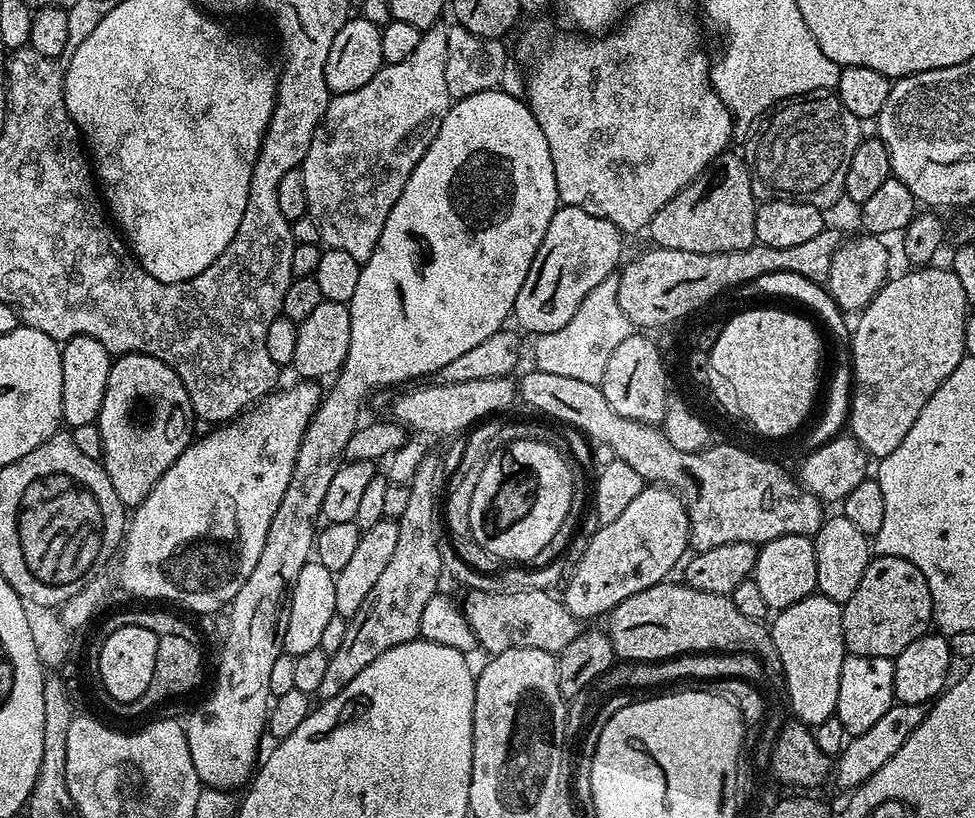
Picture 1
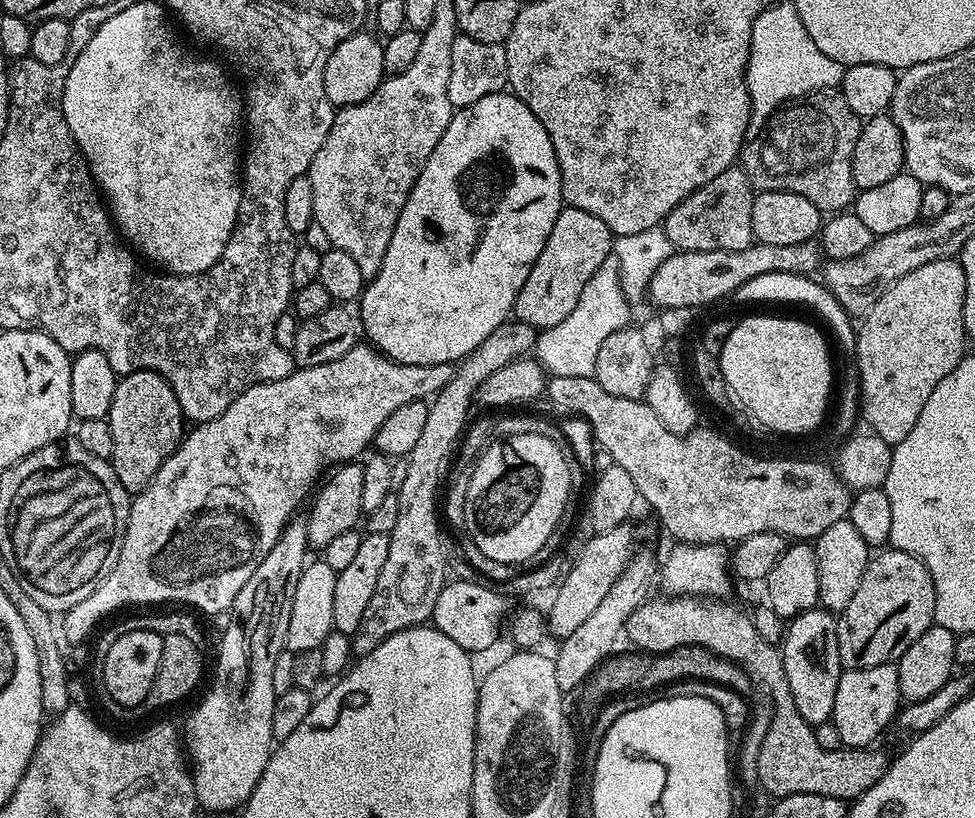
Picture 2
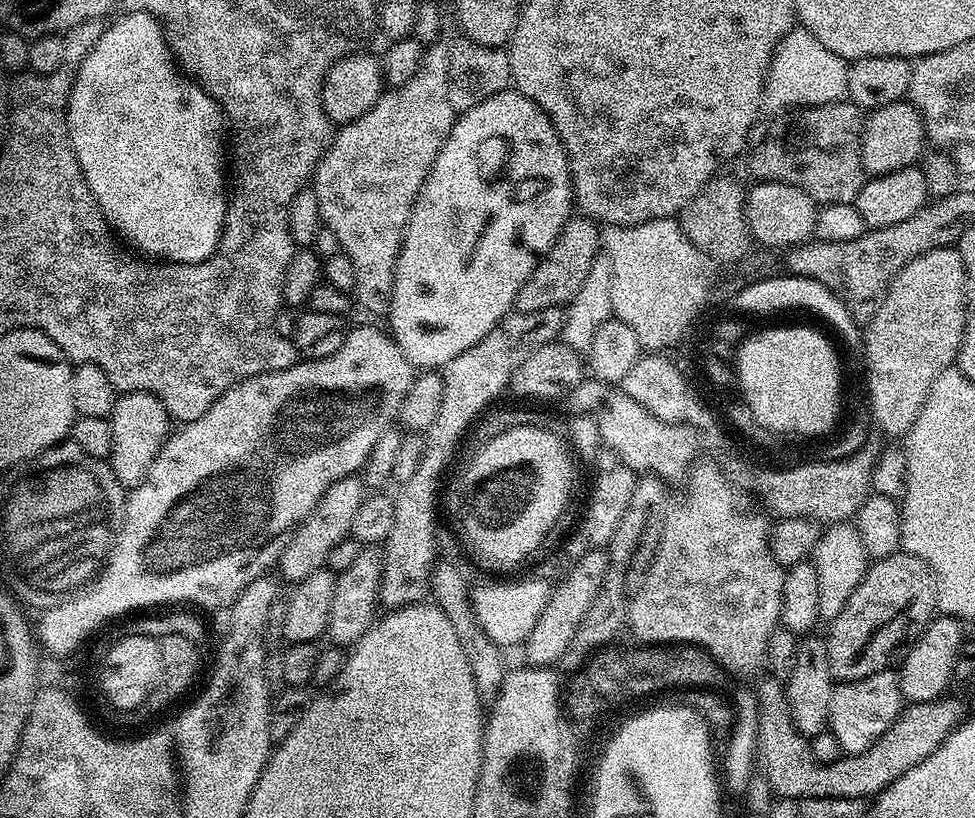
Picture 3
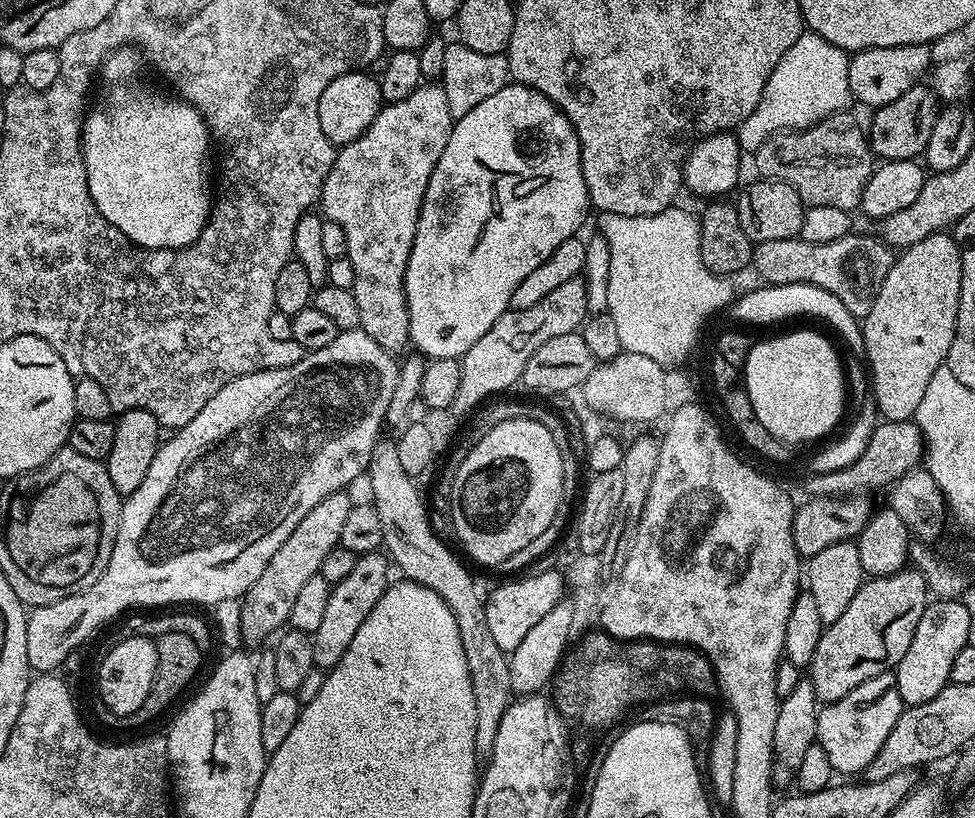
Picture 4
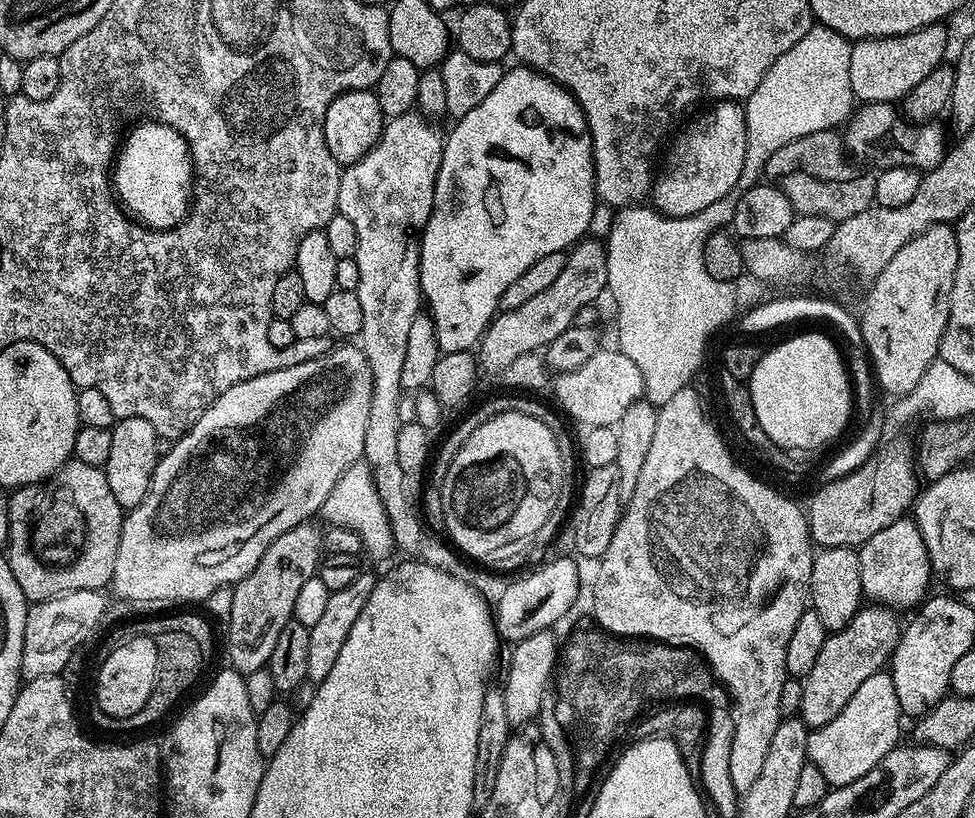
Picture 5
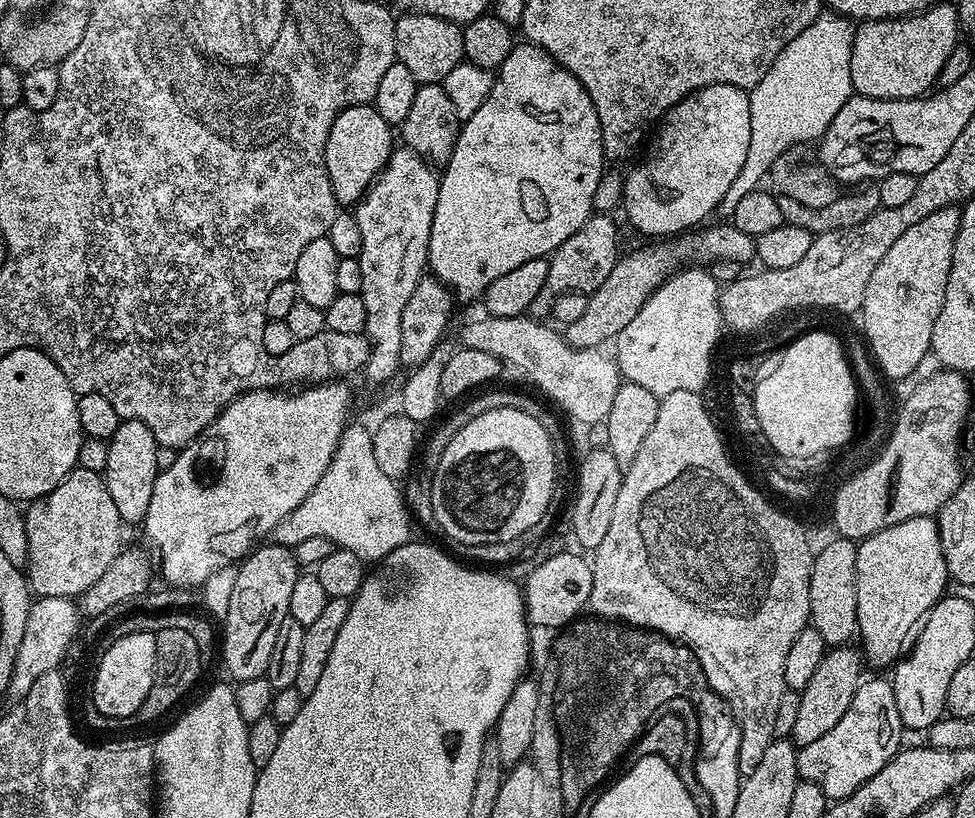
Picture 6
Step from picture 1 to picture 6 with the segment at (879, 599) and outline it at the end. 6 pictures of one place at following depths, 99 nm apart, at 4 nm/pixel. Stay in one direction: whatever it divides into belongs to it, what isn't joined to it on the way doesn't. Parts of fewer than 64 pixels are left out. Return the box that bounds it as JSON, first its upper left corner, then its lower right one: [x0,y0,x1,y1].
[790,646,866,749]

